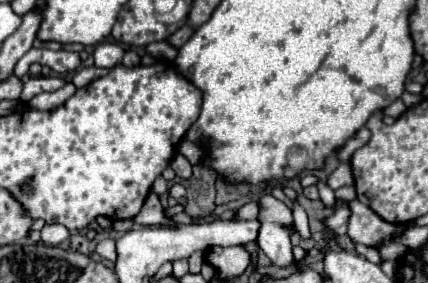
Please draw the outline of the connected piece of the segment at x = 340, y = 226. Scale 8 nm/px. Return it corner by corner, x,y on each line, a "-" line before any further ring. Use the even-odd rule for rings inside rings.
342,204
334,210
334,214
330,218
324,220
326,228
332,230
332,234
336,236
342,236
346,234
346,228
348,228
348,218
350,218
350,206
348,204

